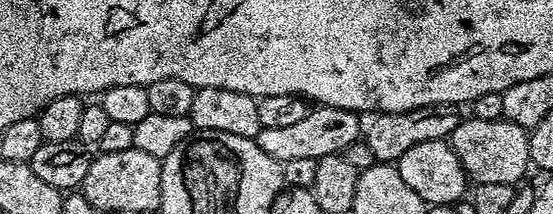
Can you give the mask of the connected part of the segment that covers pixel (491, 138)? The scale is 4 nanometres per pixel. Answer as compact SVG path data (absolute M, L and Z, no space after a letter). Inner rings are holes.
M472 117L462 118L461 123L447 140L455 157L463 165L466 176L474 184L514 185L520 184L525 170L530 170L529 162L529 131L515 125L504 117L495 121L483 121Z

